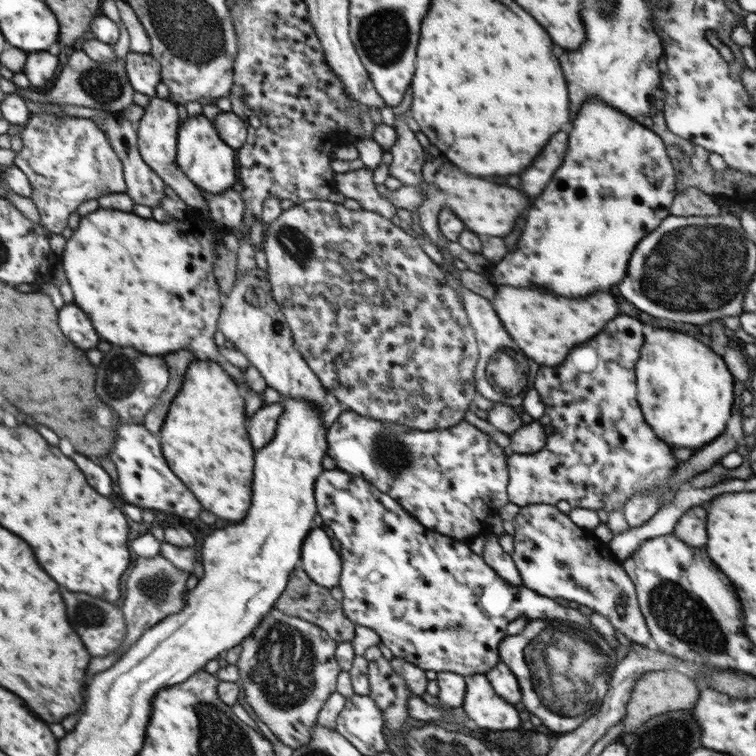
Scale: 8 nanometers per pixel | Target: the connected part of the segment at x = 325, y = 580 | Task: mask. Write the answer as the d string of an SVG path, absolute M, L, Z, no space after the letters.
M312 529L302 543L300 567L314 583L331 590L339 584L342 560L330 540L323 529Z

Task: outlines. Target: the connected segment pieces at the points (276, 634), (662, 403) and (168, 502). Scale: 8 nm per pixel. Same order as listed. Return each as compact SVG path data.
M274 606L264 616L260 625L256 626L252 635L239 645L242 652L235 665L242 678L250 708L286 746L296 750L308 744L311 740L311 730L317 724L318 713L332 692L336 691L336 678L341 671L335 657L338 643L314 624L295 616L288 616Z
M654 330L643 336L644 344L640 349L640 358L636 360L635 379L637 384L637 401L646 422L653 428L655 435L676 448L704 448L724 432L735 405L735 378L726 366L722 356L709 346L698 341L688 332L672 330Z
M118 423L114 429L115 443L108 455L118 469L118 482L115 489L130 504L142 507L144 510L160 511L171 514L176 519L194 520L202 512L200 502L180 478L174 476L174 472L168 468L162 451L160 439L152 434L143 424L122 425Z

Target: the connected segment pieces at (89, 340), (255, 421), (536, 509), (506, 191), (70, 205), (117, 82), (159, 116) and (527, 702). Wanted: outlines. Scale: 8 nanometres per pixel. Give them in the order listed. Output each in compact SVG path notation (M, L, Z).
M66 304L60 310L60 328L64 328L64 334L78 346L78 348L96 348L98 334L92 328L90 318L74 304Z
M282 403L264 404L252 418L246 422L250 440L254 448L266 446L273 438L278 426L278 419L282 416L284 407Z
M529 504L513 520L514 552L511 557L524 587L540 596L562 598L591 608L605 616L614 629L632 643L651 645L650 632L632 580L608 545L596 539L592 530L576 526L556 505Z
M440 154L432 156L430 161L423 164L423 180L418 187L422 187L426 198L415 211L420 216L420 226L426 236L434 242L438 230L438 218L441 210L446 207L476 234L486 234L486 236L506 236L514 230L516 222L524 216L524 212L530 208L528 198L510 186L498 186L492 182L486 182L482 178L472 178L466 172L458 170L454 164L444 160Z
M40 112L32 115L25 124L21 138L24 146L16 154L14 165L28 177L33 188L31 199L38 208L41 224L51 233L60 234L68 224L68 216L92 198L100 198L110 192L126 192L122 161L114 153L110 138L106 138L106 133L94 120L58 117L48 112Z
M83 50L74 52L64 66L54 86L45 93L48 102L64 103L98 111L122 111L134 101L135 91L128 82L124 59L115 58L112 63L102 64L92 60Z
M152 97L145 107L144 115L137 124L138 150L150 168L168 185L190 208L200 210L208 216L208 203L201 190L186 176L177 164L178 131L180 128L180 114L174 102L169 98Z
M554 619L528 621L523 632L517 636L507 635L500 641L499 655L500 661L504 662L517 678L525 709L536 714L542 720L540 724L544 724L546 729L550 728L550 731L559 734L562 732L562 735L572 732L598 712L600 698L605 695L613 670L621 659L616 650L612 649L598 633L592 633L578 623L560 622Z

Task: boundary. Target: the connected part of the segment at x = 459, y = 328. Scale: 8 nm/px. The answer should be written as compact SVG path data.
M307 200L302 204L294 205L287 210L283 210L282 215L274 220L272 224L265 226L264 229L263 251L267 258L268 268L266 271L269 276L269 282L271 283L271 291L274 300L278 303L280 310L284 313L288 326L291 328L295 347L300 351L300 354L303 356L304 360L306 360L308 366L314 371L314 374L320 379L325 390L330 390L344 408L352 410L360 416L365 416L374 420L383 420L389 423L398 422L398 424L406 424L406 426L410 426L410 428L418 428L418 430L422 430L422 432L450 428L456 426L462 419L465 419L464 416L466 411L469 410L468 407L473 402L477 391L477 388L475 387L475 368L476 363L478 363L479 350L475 332L470 324L467 312L465 311L458 294L452 289L452 287L450 287L446 275L442 273L442 270L436 262L424 252L420 247L420 243L418 243L418 240L414 236L408 234L408 232L404 231L402 228L394 226L391 220L384 218L384 216L381 216L380 214L376 214L376 212L370 212L369 210L362 208L359 210L350 210L341 203L334 203L328 200Z

